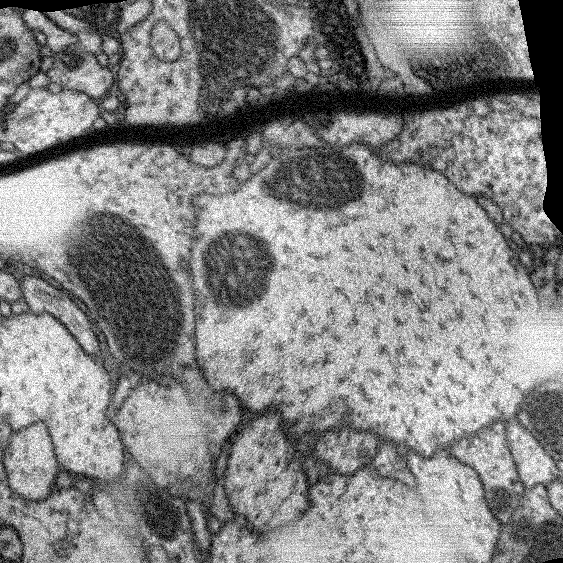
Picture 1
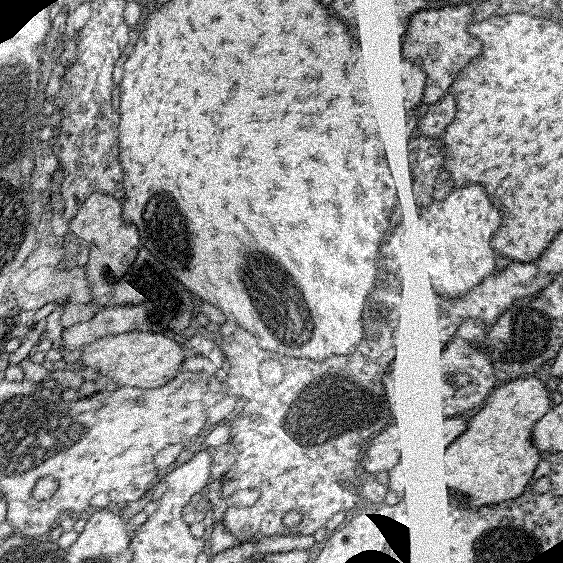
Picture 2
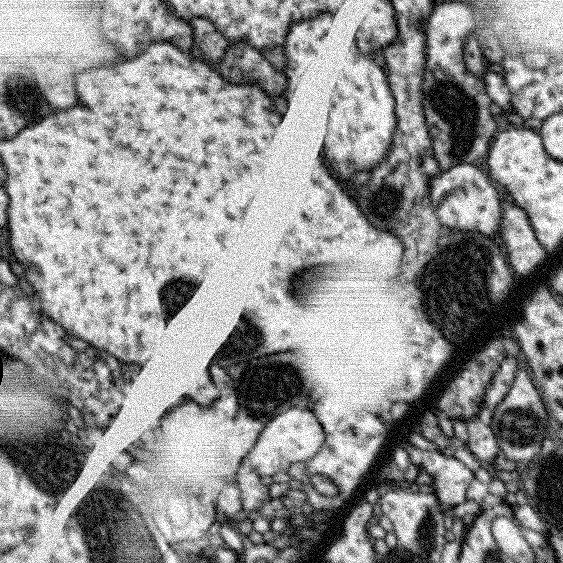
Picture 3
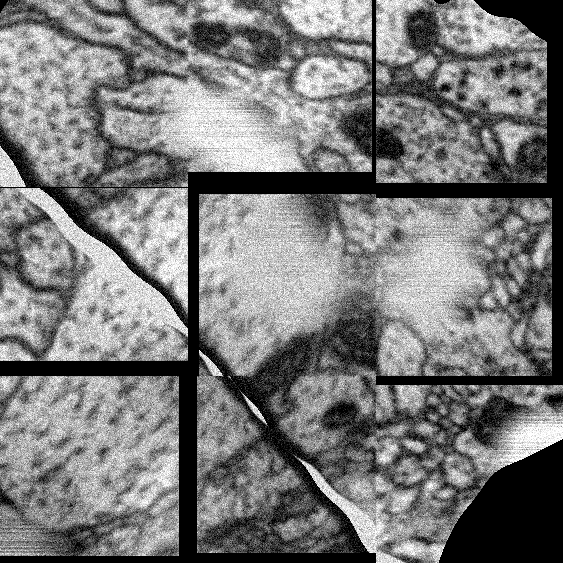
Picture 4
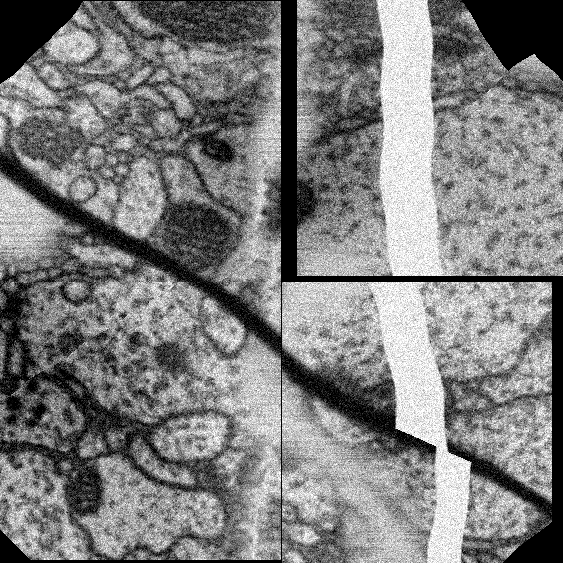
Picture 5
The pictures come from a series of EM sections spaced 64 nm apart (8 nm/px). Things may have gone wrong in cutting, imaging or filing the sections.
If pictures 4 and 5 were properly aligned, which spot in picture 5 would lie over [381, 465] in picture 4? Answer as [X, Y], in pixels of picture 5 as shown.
[167, 116]

